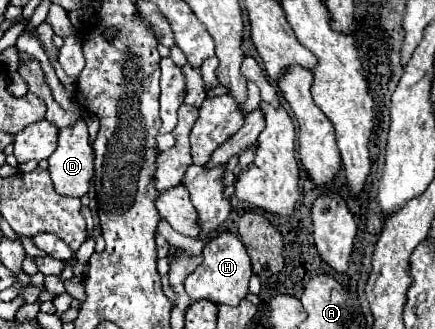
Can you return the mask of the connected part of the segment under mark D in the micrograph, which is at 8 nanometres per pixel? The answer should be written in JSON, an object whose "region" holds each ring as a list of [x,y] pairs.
{"region":[[[85,121],[59,131],[59,145],[49,157],[53,187],[65,197],[83,197],[93,179],[93,149]]]}

